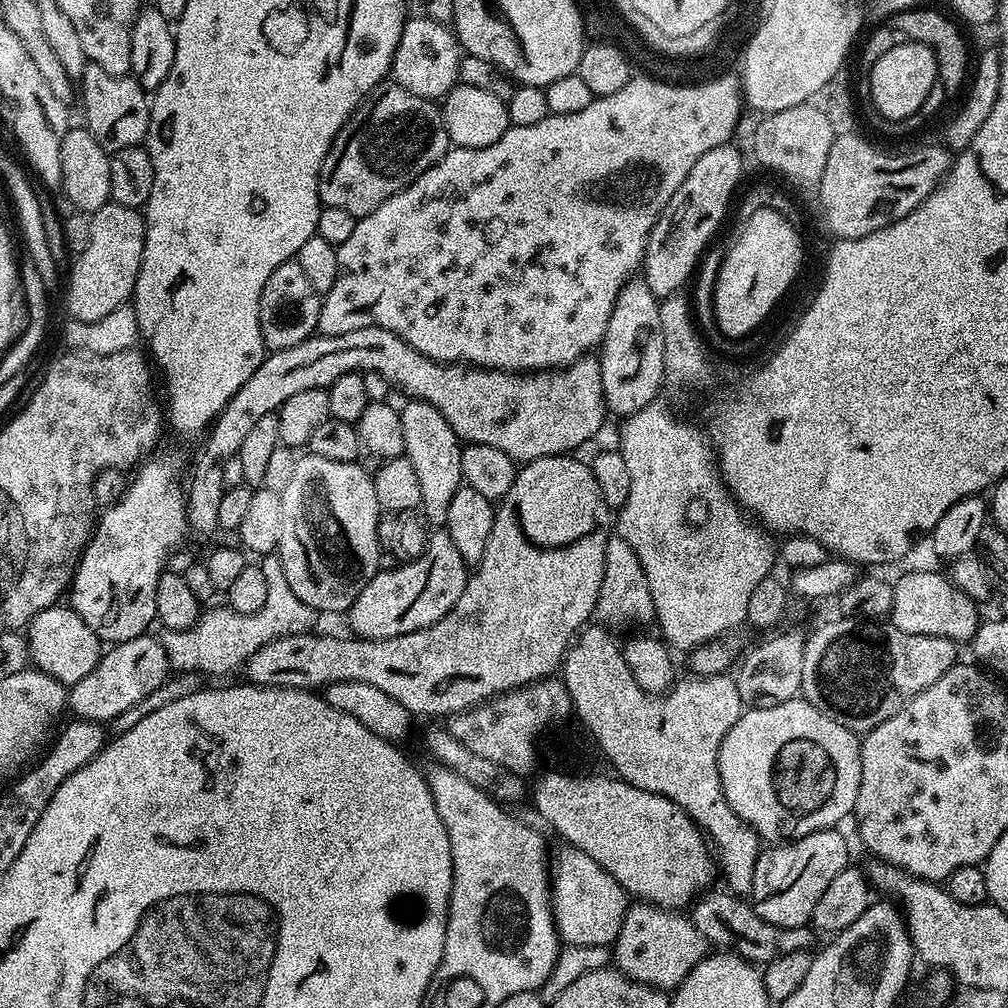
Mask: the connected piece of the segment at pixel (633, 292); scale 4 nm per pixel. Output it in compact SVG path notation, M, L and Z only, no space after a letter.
M633 278L622 286L616 299L604 341L598 349L604 407L617 418L623 418L650 406L660 387L666 384L662 314L660 300L647 284Z

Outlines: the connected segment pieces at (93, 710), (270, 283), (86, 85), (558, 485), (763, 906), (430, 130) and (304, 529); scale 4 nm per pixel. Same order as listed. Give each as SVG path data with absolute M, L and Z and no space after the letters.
M152 634L122 640L109 648L112 649L109 652L107 649L101 655L98 666L94 666L86 678L67 689L67 707L73 712L71 715L81 720L92 720L101 726L107 725L116 715L122 714L135 703L142 702L154 690L167 683L170 677L167 654L161 641L156 636L152 637Z
M295 259L278 266L278 270L274 270L270 278L266 278L266 286L262 286L262 298L258 310L265 349L277 352L290 346L298 346L298 342L307 340L317 331L316 323L321 303L321 293L316 292L314 286L310 286L306 273Z
M89 62L78 77L78 96L84 99L84 120L88 132L94 134L98 146L108 153L126 150L126 146L145 143L150 126L149 93L131 75L111 76L102 66Z
M565 454L562 456L543 456L537 460L529 460L517 471L516 477L514 478L514 486L510 486L510 490L505 494L503 500L499 501L498 507L496 508L496 517L494 518L494 526L490 529L490 538L486 542L486 550L482 553L482 558L474 566L474 571L469 575L466 586L462 590L462 594L458 598L458 602L454 602L454 606L449 612L444 615L441 620L434 622L430 626L426 626L422 630L414 630L410 634L402 634L401 636L395 636L394 638L386 638L385 640L362 640L359 638L351 638L347 640L344 636L316 636L317 634L309 633L298 633L296 635L278 637L276 640L267 642L260 650L258 650L252 657L247 660L246 671L248 670L248 676L246 676L247 683L258 684L261 688L303 688L305 690L323 690L328 687L329 684L336 682L366 682L370 686L378 686L378 690L382 690L390 698L394 698L394 702L402 702L402 706L406 706L406 710L415 714L417 717L420 716L444 716L443 718L451 717L453 714L458 712L464 712L468 708L475 708L477 704L483 704L485 700L491 700L493 696L500 696L503 692L513 692L516 688L525 688L527 684L533 684L536 680L547 680L553 675L552 672L561 667L564 662L564 655L568 653L570 645L575 641L578 633L589 623L588 620L591 616L594 616L596 612L596 603L600 597L600 591L602 590L602 574L604 573L604 559L606 558L606 542L610 535L610 509L606 502L603 500L602 490L599 488L598 482L595 480L595 476L592 473L591 467L587 463L575 460L577 457L572 454Z
M823 828L821 832L806 834L801 840L793 840L763 849L754 866L752 891L750 903L752 908L766 922L774 922L774 926L802 926L808 924L814 914L814 906L818 906L818 898L822 898L822 890L830 886L830 881L840 873L843 868L849 867L848 840L836 828Z
M385 82L366 96L352 112L351 118L338 130L320 171L320 203L325 208L346 210L357 218L370 214L386 198L413 184L434 162L448 153L450 141L446 134L443 111L433 101L410 94L401 84Z
M304 454L297 459L294 475L286 490L280 493L282 502L282 534L280 556L282 568L290 589L302 603L312 600L312 608L320 614L325 612L347 613L354 598L362 594L362 586L381 571L378 524L382 509L374 494L373 473L367 472L360 462L330 462L330 458L318 458Z

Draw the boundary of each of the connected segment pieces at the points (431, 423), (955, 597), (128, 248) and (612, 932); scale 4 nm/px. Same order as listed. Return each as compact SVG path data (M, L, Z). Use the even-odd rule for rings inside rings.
M409 399L405 408L399 409L402 418L402 434L406 438L404 455L407 456L410 466L418 470L418 486L422 486L420 508L422 516L429 525L440 526L444 524L446 510L450 510L450 498L462 487L462 441L455 430L438 414L434 406L425 400Z
M908 572L900 581L895 581L892 589L894 602L890 613L890 622L898 630L906 634L926 634L927 636L941 636L957 642L971 641L976 629L982 623L982 615L978 609L977 601L971 600L958 586L954 586L947 575L940 572Z
M106 203L91 213L90 216L90 243L86 250L75 253L72 264L72 273L67 273L66 288L68 293L64 300L68 303L68 316L82 322L98 322L98 318L106 318L110 310L118 310L125 307L131 301L132 294L136 290L136 279L138 270L142 266L142 250L146 242L146 226L144 225L144 214L141 209L122 206L121 204Z
M568 846L560 857L555 857L554 871L550 876L550 887L552 890L552 914L556 918L556 931L565 945L573 944L576 948L600 948L615 944L618 938L618 930L622 930L622 922L626 918L630 907L630 897L624 888L590 854L582 854L582 850Z

